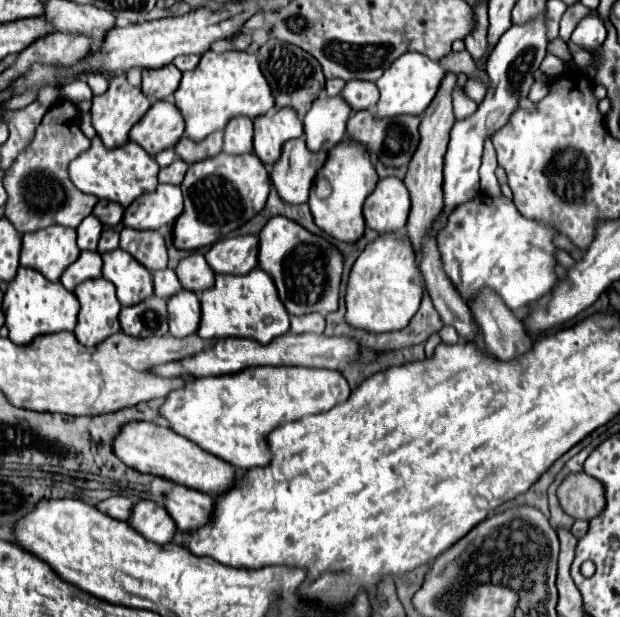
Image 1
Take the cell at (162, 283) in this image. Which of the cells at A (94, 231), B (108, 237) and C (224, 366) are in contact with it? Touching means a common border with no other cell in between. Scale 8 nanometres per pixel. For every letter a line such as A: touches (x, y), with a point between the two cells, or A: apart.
A: apart
B: apart
C: apart

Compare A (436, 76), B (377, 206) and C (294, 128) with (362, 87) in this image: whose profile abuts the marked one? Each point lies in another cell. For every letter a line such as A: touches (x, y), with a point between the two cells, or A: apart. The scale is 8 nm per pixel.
A: touches (378, 95)
B: apart
C: apart

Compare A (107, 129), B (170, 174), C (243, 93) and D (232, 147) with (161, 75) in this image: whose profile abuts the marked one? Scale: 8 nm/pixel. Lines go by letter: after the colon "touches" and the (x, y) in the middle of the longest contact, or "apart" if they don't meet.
A: touches (145, 94)
B: apart
C: touches (178, 86)
D: apart

